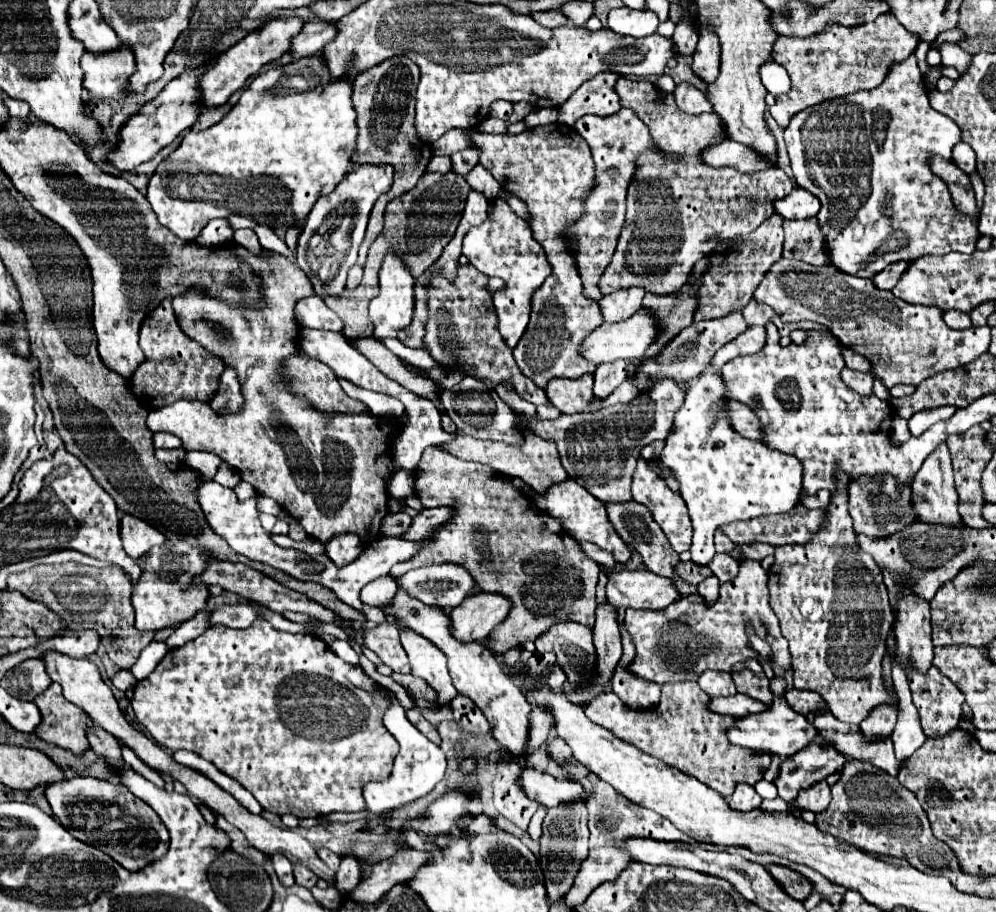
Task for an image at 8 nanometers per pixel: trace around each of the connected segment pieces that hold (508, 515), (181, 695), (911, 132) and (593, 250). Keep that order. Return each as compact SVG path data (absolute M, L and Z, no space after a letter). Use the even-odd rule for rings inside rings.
M430 447L430 449L426 449L426 451L422 453L422 459L420 459L420 463L418 463L416 493L418 493L418 499L422 501L422 507L424 507L424 509L430 509L430 507L452 507L452 509L454 509L454 515L450 517L448 523L444 523L444 525L440 527L440 531L436 533L436 537L434 537L432 541L424 543L422 549L420 549L412 559L406 561L408 567L422 567L422 565L436 565L436 563L456 563L456 565L462 565L462 567L468 569L468 573L472 575L472 579L474 579L476 587L480 587L480 591L484 591L484 593L500 593L502 597L508 597L508 599L512 601L508 617L506 617L506 619L504 619L504 621L502 621L502 623L500 623L500 625L498 625L498 627L488 635L486 647L488 647L494 655L504 655L504 653L506 653L508 649L512 649L512 647L518 647L518 645L522 645L522 643L526 643L526 641L534 641L534 639L536 639L544 629L548 629L548 625L556 625L556 623L566 621L566 619L578 621L578 623L582 623L582 625L586 625L586 627L592 627L592 625L594 625L594 611L596 611L596 585L598 585L600 565L598 565L594 559L590 559L590 557L580 549L580 545L578 545L570 535L558 537L554 545L548 545L546 551L540 553L540 557L538 557L538 553L536 553L536 543L534 543L534 553L532 553L532 531L564 531L564 529L562 529L560 521L556 521L554 517L548 517L548 513L536 509L536 505L530 501L530 497L528 497L524 491L518 491L518 489L510 483L510 477L508 477L508 475L500 475L500 473L496 473L494 469L490 469L490 467L486 467L486 465L472 463L472 461L462 461L462 459L458 459L458 457L452 457L450 453L440 453L440 449Z
M256 619L248 629L230 629L224 625L214 625L206 629L200 637L188 641L184 649L168 653L158 663L158 667L150 673L148 679L136 683L134 697L132 697L132 709L134 709L138 723L162 747L170 751L186 749L210 761L224 775L232 777L244 789L248 789L264 811L270 811L276 815L290 813L298 819L304 819L304 817L324 817L332 811L346 811L346 813L362 811L364 797L360 797L360 789L368 781L382 781L392 773L392 761L396 757L396 739L384 729L380 721L380 713L384 713L388 705L384 705L384 701L376 697L376 689L372 689L372 685L374 683L368 675L364 675L360 669L352 669L350 665L344 665L344 661L340 661L340 657L336 657L336 653L332 653L330 647L320 637L314 637L308 633L284 633L284 631L274 629L266 619Z
M914 53L908 59L892 65L886 73L884 83L878 85L876 89L856 91L846 97L836 97L832 101L820 103L816 111L808 107L800 111L800 115L794 115L784 131L784 141L792 161L794 179L804 181L804 189L820 197L822 209L818 211L818 219L828 237L828 255L832 257L834 267L840 269L846 267L848 275L870 279L890 263L914 261L922 255L946 255L950 251L960 251L960 253L976 251L976 241L980 239L978 217L956 211L948 187L928 169L928 155L942 155L942 157L952 155L952 147L960 141L960 129L946 115L930 107L924 75L918 69L918 59ZM816 163L844 165L844 169L826 171L826 173L848 175L846 179L836 177L836 189L844 187L842 197L838 197L838 191L828 191L828 185L830 189L834 189L834 177L830 177L828 183L828 177L822 177L822 173L816 175Z
M620 109L614 115L608 117L580 117L576 121L576 131L588 141L590 149L594 151L594 163L596 163L596 189L586 199L586 215L572 225L572 251L576 253L582 285L584 285L584 297L592 301L600 301L602 293L598 289L598 279L608 267L616 241L620 235L620 229L624 225L624 209L626 209L626 189L632 181L634 173L634 159L638 153L642 153L646 147L650 147L648 127L630 111Z

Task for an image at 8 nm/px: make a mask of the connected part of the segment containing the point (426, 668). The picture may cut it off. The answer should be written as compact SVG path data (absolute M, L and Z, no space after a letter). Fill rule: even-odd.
M400 629L400 639L410 659L410 667L412 667L410 675L424 679L424 683L436 691L436 703L440 709L450 707L450 701L458 693L452 685L452 679L448 677L444 653L440 653L436 645L424 641L424 637L420 637L412 629Z

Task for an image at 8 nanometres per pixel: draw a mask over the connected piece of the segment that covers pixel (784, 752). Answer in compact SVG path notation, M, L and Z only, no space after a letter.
M774 697L770 709L736 719L736 723L726 731L726 735L728 735L728 741L732 745L740 745L740 747L746 747L746 749L768 749L768 751L780 755L782 759L790 757L792 753L796 753L804 747L808 747L812 741L818 741L814 725L810 725L804 715L794 713L786 705L786 701L778 699L778 697Z

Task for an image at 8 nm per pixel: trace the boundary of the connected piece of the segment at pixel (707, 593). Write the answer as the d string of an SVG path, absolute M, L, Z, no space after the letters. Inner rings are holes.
M712 575L712 577L708 577L708 579L704 579L700 585L698 585L698 593L700 593L700 597L704 599L704 605L714 605L716 603L716 599L718 599L718 589L720 589L720 583L716 581L716 577Z

